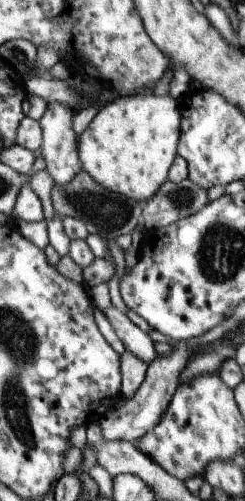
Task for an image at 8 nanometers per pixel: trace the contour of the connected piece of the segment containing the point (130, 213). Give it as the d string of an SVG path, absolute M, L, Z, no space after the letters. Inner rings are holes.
M84 170L72 177L64 187L54 183L51 200L55 213L62 215L63 218L80 219L86 225L89 234L100 235L106 241L118 239L120 235L126 233L131 234L136 225L142 222L143 204L132 201L128 197L122 197L120 193L114 193L110 189L104 189Z

